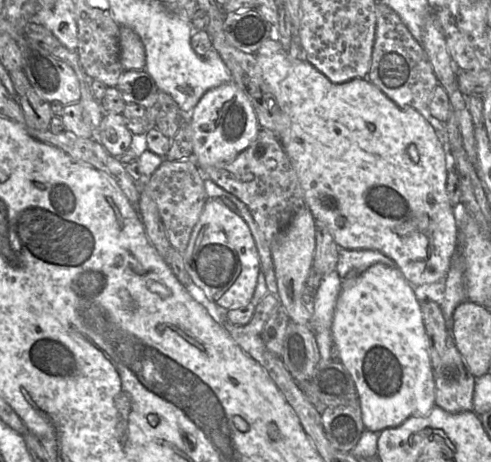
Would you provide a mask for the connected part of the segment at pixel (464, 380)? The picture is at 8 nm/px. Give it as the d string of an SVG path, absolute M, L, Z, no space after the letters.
M448 338L441 361L433 368L433 376L436 406L449 413L473 410L475 377L453 339Z

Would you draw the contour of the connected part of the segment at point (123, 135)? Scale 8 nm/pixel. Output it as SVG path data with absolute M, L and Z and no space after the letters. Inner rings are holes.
M106 113L96 138L110 155L119 157L129 149L132 136L122 114Z

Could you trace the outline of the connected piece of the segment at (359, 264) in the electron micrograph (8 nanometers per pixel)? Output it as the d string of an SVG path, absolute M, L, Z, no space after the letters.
M340 249L336 271L343 279L349 271L357 271L360 274L376 263L396 267L392 259L376 250Z

